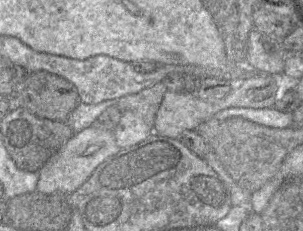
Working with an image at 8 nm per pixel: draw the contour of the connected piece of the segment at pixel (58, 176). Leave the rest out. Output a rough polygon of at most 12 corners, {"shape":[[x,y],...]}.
{"shape":[[113,130],[74,134],[39,170],[36,191],[69,195],[119,150]]}

